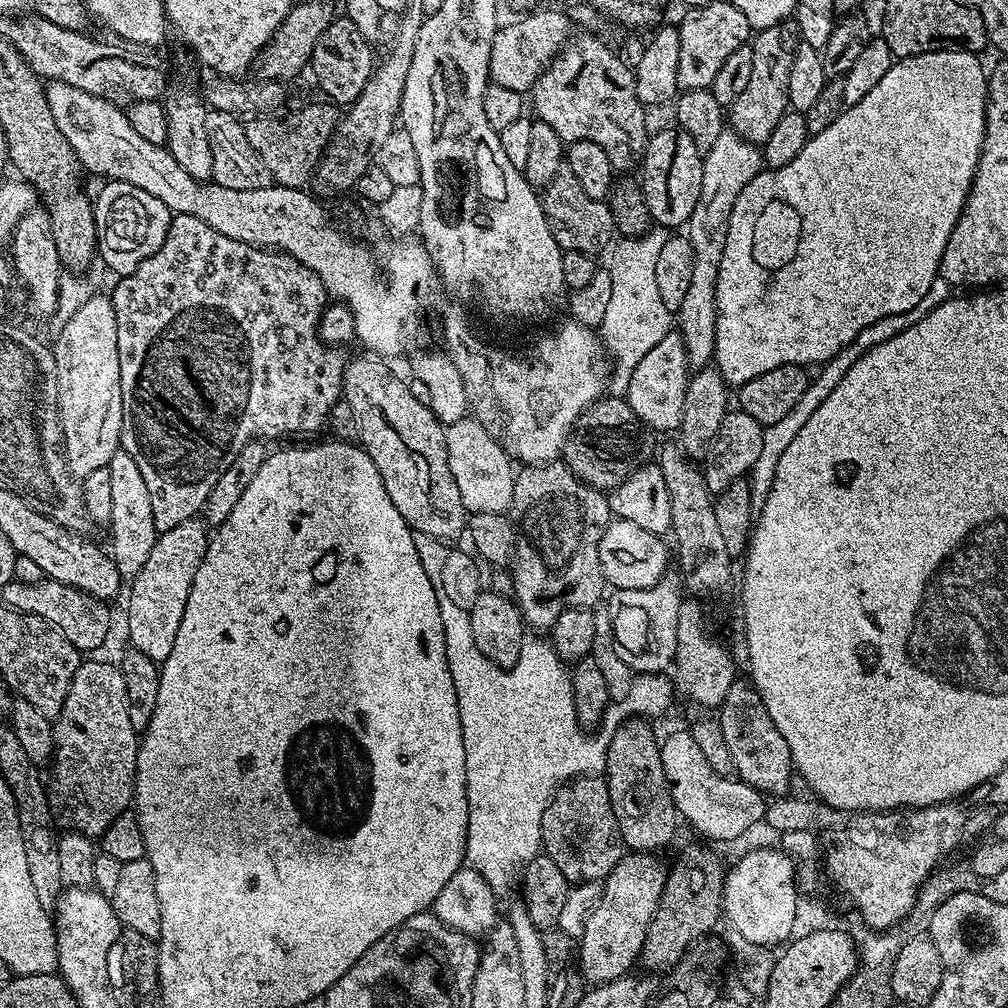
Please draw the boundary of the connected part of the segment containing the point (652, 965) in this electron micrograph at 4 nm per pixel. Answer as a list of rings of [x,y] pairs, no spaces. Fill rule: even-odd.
[[[700,844],[690,845],[677,858],[676,865],[667,869],[662,898],[658,902],[658,910],[654,910],[654,918],[646,930],[646,942],[640,951],[639,963],[645,964],[649,973],[660,974],[667,964],[679,965],[685,953],[697,942],[703,941],[703,936],[716,923],[721,923],[726,864],[720,861],[718,853]]]

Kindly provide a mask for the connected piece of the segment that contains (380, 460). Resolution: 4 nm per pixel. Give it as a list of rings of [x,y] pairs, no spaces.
[[[363,354],[357,360],[349,359],[344,366],[344,386],[342,400],[354,410],[359,447],[382,474],[382,482],[386,486],[386,494],[390,494],[390,502],[394,502],[398,514],[407,522],[413,533],[429,535],[436,540],[452,542],[456,535],[466,528],[466,511],[462,504],[458,485],[454,474],[450,474],[450,462],[446,454],[445,425],[429,410],[427,403],[420,400],[383,364],[383,359]]]

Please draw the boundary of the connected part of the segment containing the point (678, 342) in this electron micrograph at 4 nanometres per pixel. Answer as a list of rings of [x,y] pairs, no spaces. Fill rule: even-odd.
[[[673,330],[653,346],[638,362],[634,374],[630,378],[627,401],[630,410],[639,418],[645,429],[656,432],[675,433],[682,422],[682,406],[686,398],[686,386],[690,369],[686,358],[686,346],[682,342],[679,331]]]

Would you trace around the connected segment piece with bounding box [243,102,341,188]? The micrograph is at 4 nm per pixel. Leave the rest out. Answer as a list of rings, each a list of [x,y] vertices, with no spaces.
[[[331,102],[312,104],[297,114],[296,118],[286,126],[271,124],[268,118],[248,118],[243,121],[246,142],[254,146],[258,158],[266,162],[266,170],[270,170],[273,181],[281,188],[304,188],[313,179],[316,167],[332,135],[340,123],[341,113],[337,105]]]

